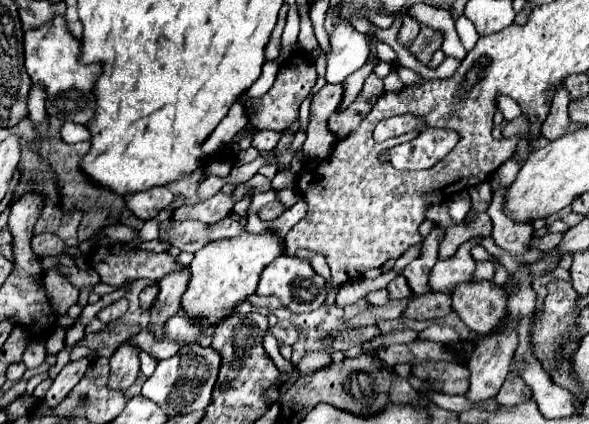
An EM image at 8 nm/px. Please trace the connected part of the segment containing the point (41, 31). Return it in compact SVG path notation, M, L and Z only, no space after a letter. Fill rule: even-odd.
M53 16L43 26L27 30L23 44L25 44L25 68L31 76L31 80L35 84L41 84L47 90L45 108L47 108L49 116L59 118L63 122L87 124L95 112L95 98L91 94L91 88L101 74L101 64L87 66L87 64L79 62L81 42L77 42L67 32L65 18ZM71 90L79 90L79 92L71 92Z

